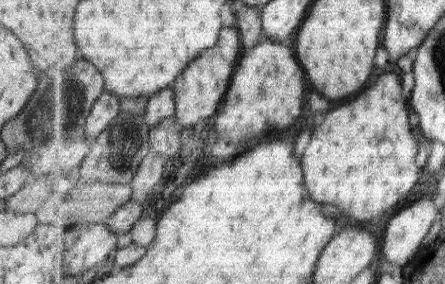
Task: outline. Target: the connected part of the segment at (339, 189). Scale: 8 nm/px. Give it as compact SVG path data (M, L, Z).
M385 74L373 87L359 95L355 102L345 104L329 114L327 122L313 129L313 140L302 158L307 174L307 186L317 202L336 205L341 214L356 220L373 220L387 210L399 206L413 188L421 182L423 169L417 164L419 158L419 140L411 124L411 104L405 98L405 84L397 74Z

